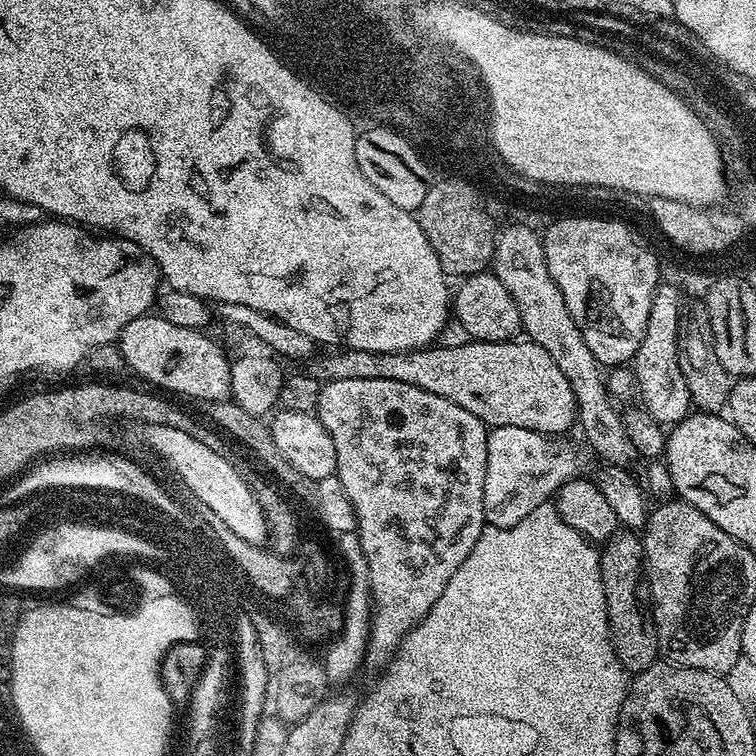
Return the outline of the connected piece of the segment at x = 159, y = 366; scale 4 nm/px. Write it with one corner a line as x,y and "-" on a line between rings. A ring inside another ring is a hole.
155,314
139,316
126,326
126,330
122,330
118,347
127,371
157,384
152,385
157,389
165,388
160,389
165,393
177,392
180,396
189,396
192,400
204,400
203,402
226,400
232,395
230,356
224,353
224,348
218,341
211,340
206,333
199,332
196,328
171,324

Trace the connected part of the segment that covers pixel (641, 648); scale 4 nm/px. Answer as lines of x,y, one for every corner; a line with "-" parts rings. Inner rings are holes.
620,530
607,540
599,549
599,553
612,645
618,654
618,662
622,662
625,672
635,674
657,663
660,656
656,627
652,624
650,604
646,599
644,542
635,531

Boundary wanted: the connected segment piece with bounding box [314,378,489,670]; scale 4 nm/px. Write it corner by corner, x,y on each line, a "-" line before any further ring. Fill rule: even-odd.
342,378
341,380
327,381
321,387
318,394
318,406
314,413
322,422
322,426
326,426
326,430
330,434
330,438
334,438
334,454
336,455
336,476
342,482
342,490
346,490
346,498
350,498
350,506
356,515
356,537
360,540
362,546
362,554
366,558
366,566
368,567
368,581
370,582
370,594
372,595
372,629
368,635
368,654
366,657
369,665
373,664
376,670
383,669
388,661
392,659
394,653
398,650
398,646
404,641
404,635
421,620
422,617
430,610
430,606
434,606
434,602
438,602
438,598
442,598
442,590
446,590
446,586
450,582
450,578
454,578
454,570
458,570
458,566
462,566
462,562
466,562
466,558
470,554
470,550
474,550
474,542
478,542
478,538
485,530
484,507
482,506
482,490
486,482
486,442
488,441
489,429
486,425
474,418
474,414
470,414
470,410
462,410
462,406
458,406
454,402
450,402
446,398
438,398
438,394
430,394
430,390
418,390
418,386
406,386
406,382
390,382
390,378

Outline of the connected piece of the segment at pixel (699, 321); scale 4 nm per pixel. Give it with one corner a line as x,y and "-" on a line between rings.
703,299
692,300
683,305
678,322
678,366
682,366
682,378
686,378
686,386
690,390
693,409
719,413
728,403
728,394
734,383
733,377
718,362
718,354
714,350
714,338
710,330
710,314
707,303

